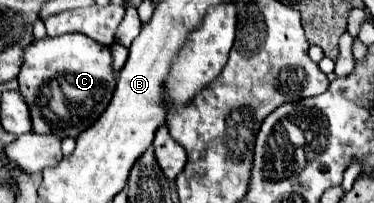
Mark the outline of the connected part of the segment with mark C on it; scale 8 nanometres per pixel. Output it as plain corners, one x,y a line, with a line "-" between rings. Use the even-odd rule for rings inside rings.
64,34
56,38
46,36
42,40
34,40
24,54
18,80
20,94
32,114
34,132
56,134
60,138
78,138
80,132
90,128
106,110
116,88
110,48
84,34

